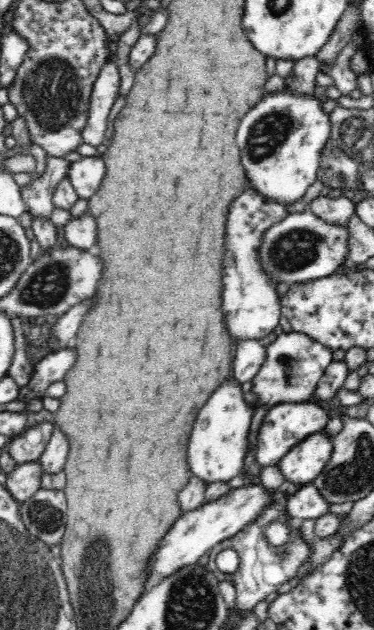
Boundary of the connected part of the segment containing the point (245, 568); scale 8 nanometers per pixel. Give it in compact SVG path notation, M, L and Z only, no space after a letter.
M276 500L268 502L268 506L260 512L260 516L256 516L252 522L248 522L232 538L214 545L211 550L212 554L216 556L221 550L232 549L240 557L238 571L226 576L226 581L232 582L235 586L236 599L234 607L240 612L251 611L259 602L264 601L266 596L272 594L272 592L277 592L279 586L295 578L301 566L312 554L312 547L300 536L298 530L294 530L294 538L290 540L291 549L288 552L284 552L284 554L276 553L272 550L272 546L268 545L264 537L266 525L269 522L274 522L274 520L284 518L284 514L287 513L284 502Z

